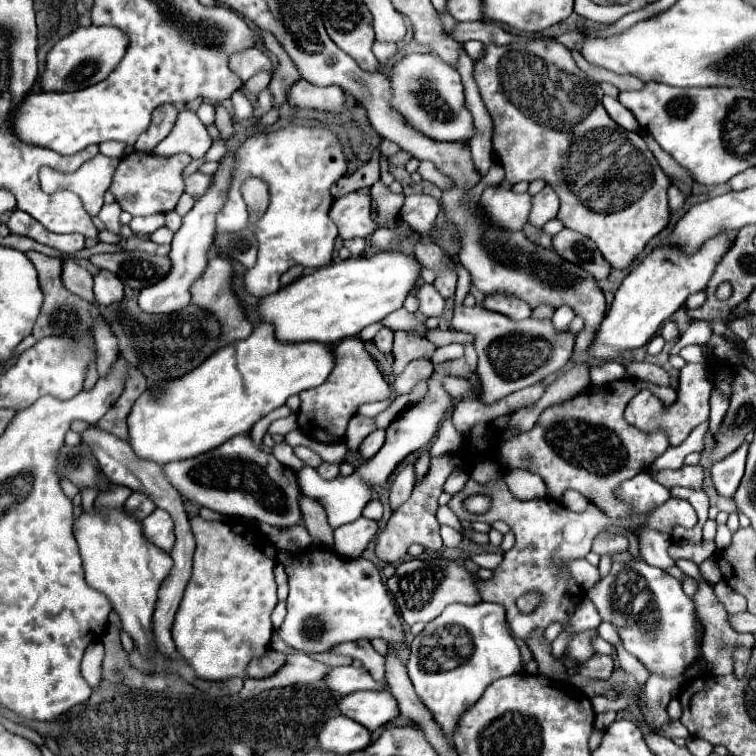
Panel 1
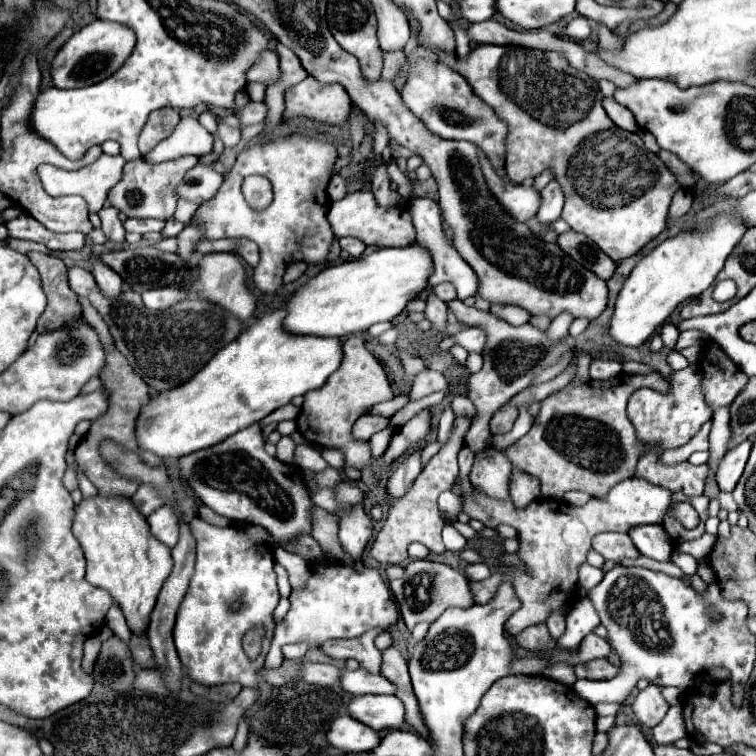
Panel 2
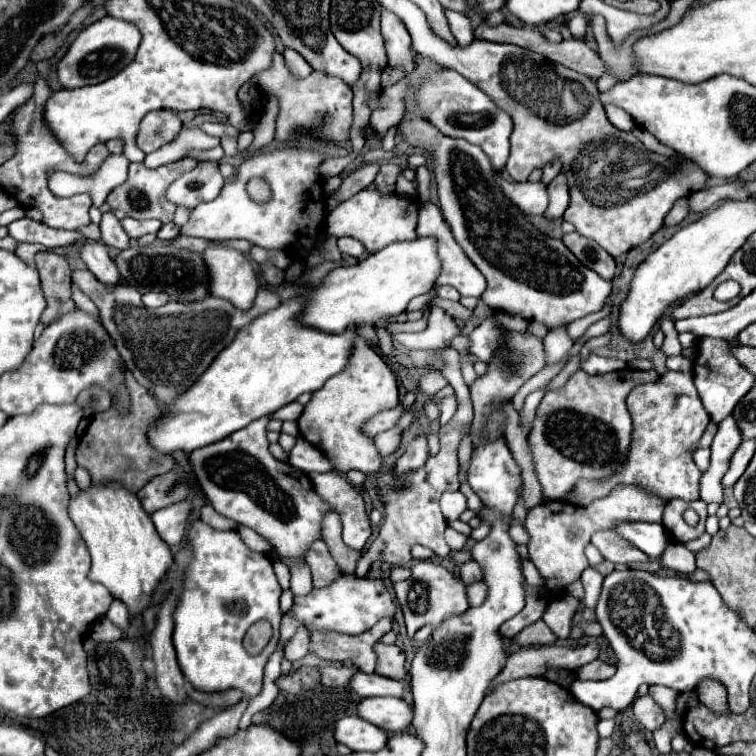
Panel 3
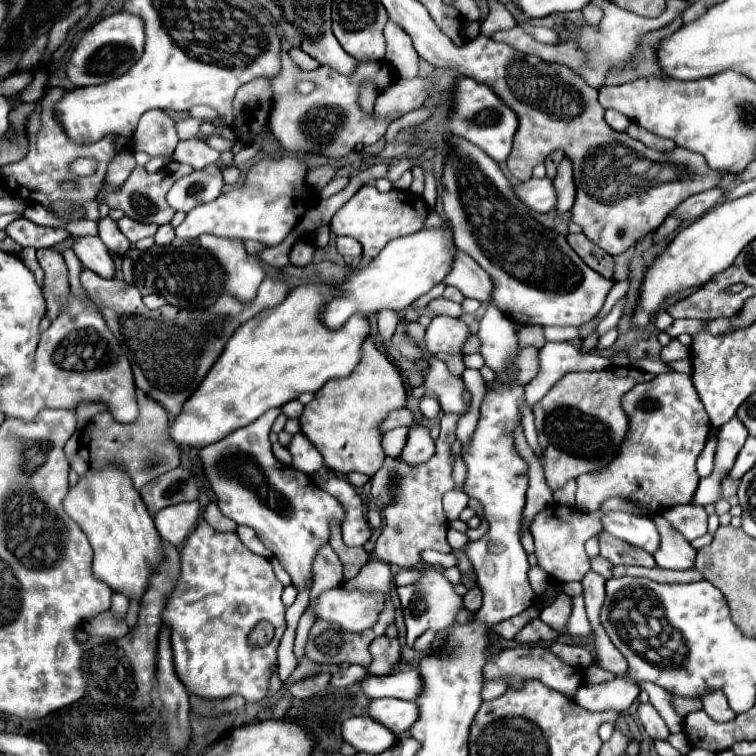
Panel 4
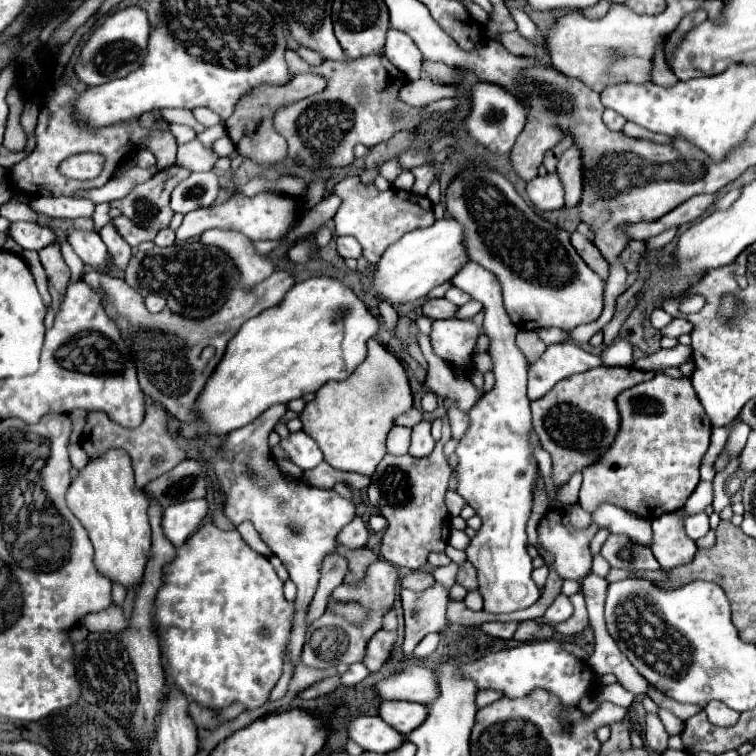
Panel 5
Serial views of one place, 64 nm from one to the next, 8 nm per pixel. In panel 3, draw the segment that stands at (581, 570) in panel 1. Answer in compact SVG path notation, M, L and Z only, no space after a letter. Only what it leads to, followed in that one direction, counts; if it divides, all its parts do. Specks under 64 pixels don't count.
M586 568L584 574L582 574L582 584L584 584L584 606L588 610L596 610L596 604L598 604L598 598L600 598L600 590L602 590L602 582L604 582L604 576L600 572L596 572L594 568Z

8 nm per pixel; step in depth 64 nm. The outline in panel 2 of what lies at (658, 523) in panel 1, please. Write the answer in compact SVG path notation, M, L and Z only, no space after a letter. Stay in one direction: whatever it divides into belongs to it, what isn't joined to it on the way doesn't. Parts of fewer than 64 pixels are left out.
M682 502L676 506L676 510L670 510L684 526L696 526L698 524L698 516L694 512L694 508L688 502Z

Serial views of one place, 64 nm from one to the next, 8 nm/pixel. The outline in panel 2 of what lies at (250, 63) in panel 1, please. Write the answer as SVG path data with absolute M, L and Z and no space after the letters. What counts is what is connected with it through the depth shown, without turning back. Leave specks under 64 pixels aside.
M266 50L260 62L256 62L248 72L248 82L262 82L264 86L280 80L280 58L274 50Z

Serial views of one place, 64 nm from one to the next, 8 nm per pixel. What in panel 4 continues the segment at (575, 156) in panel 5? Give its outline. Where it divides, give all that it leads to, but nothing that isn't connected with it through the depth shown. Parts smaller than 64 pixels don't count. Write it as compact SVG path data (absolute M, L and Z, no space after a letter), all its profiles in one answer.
M564 156L564 160L558 166L558 176L554 178L556 190L558 190L558 212L568 212L574 206L576 200L576 184L574 184L574 174L572 174L572 160Z

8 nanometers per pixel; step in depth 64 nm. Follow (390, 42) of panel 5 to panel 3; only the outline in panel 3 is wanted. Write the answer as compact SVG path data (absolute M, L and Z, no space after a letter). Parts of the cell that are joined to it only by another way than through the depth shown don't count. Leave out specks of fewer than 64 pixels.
M382 10L382 36L386 40L386 52L388 52L388 66L390 68L402 68L404 74L412 74L416 60L410 46L410 36L404 24L396 20L388 10Z

